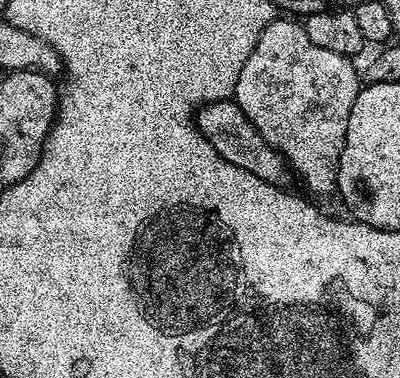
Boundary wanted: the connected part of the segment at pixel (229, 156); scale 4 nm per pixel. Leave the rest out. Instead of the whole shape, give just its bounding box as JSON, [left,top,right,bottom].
[194,100,288,186]

